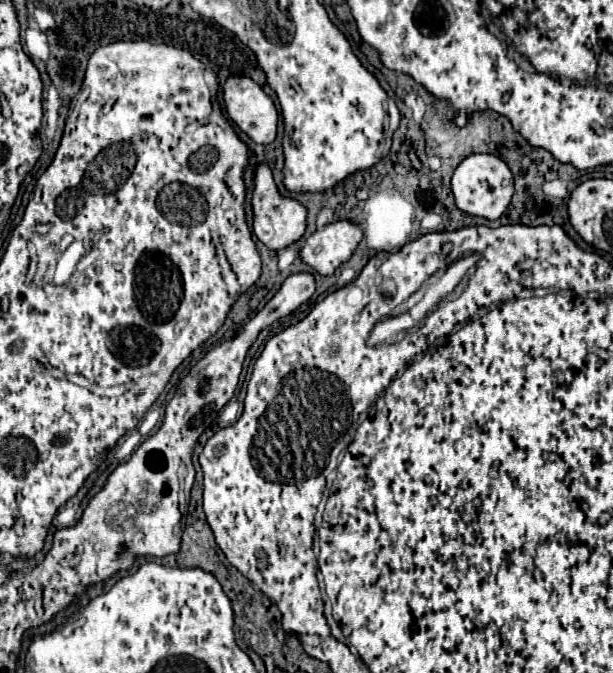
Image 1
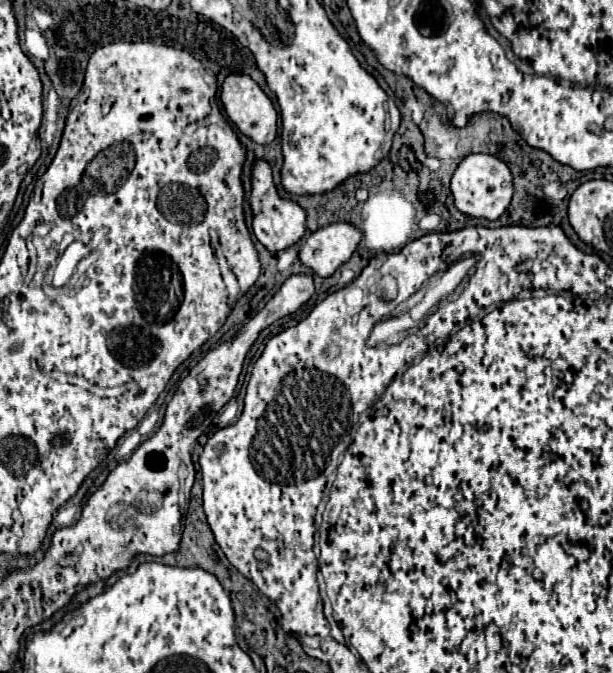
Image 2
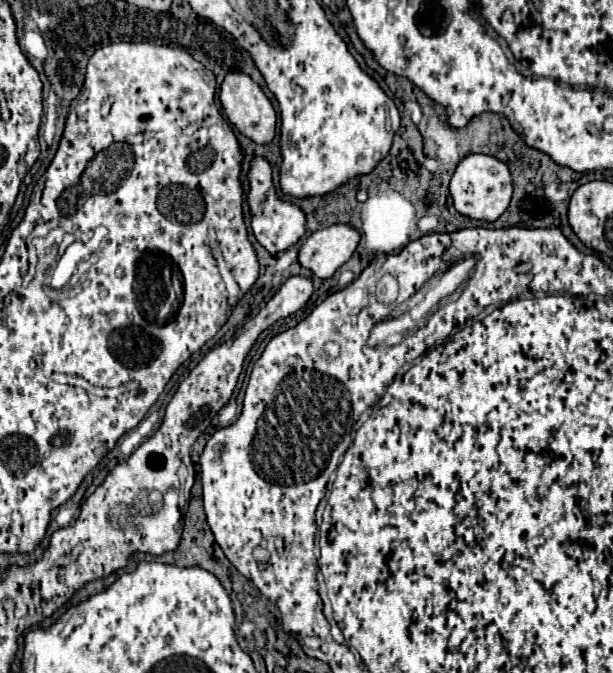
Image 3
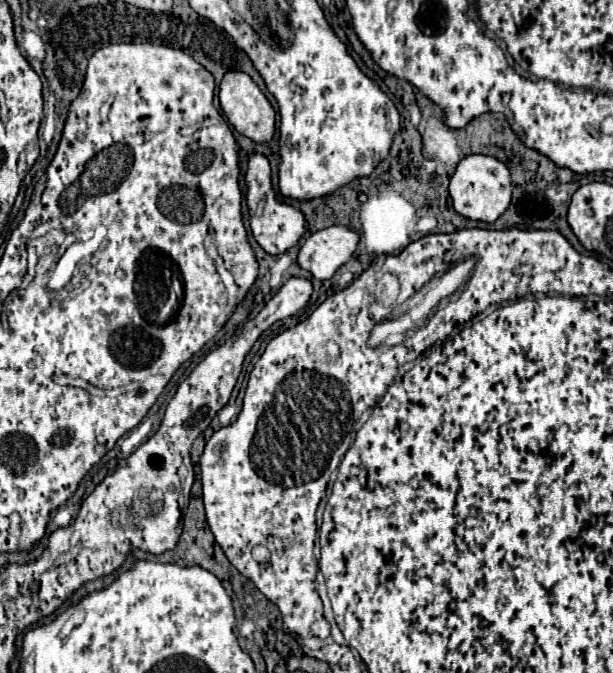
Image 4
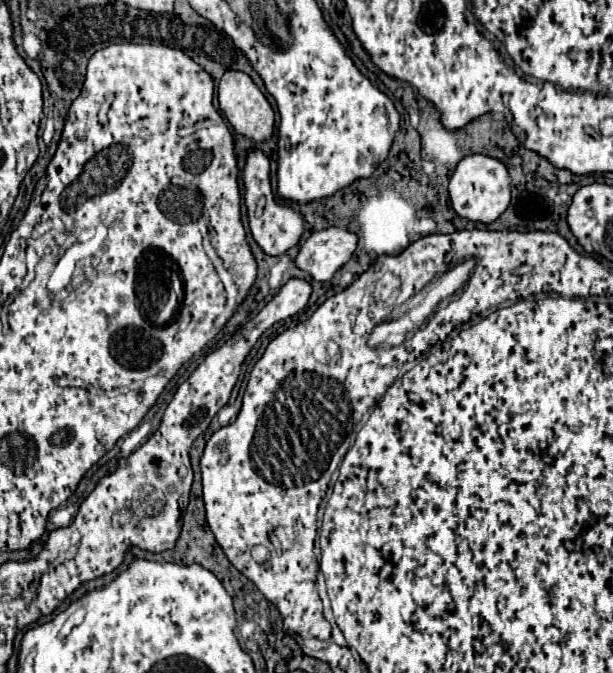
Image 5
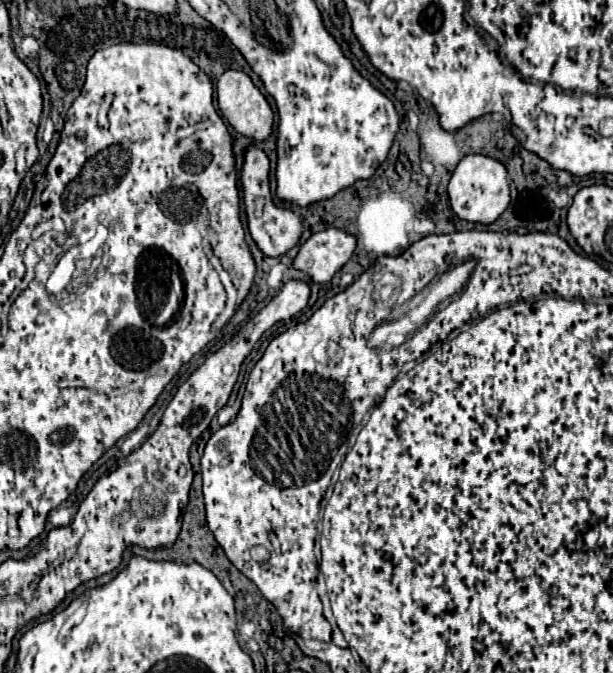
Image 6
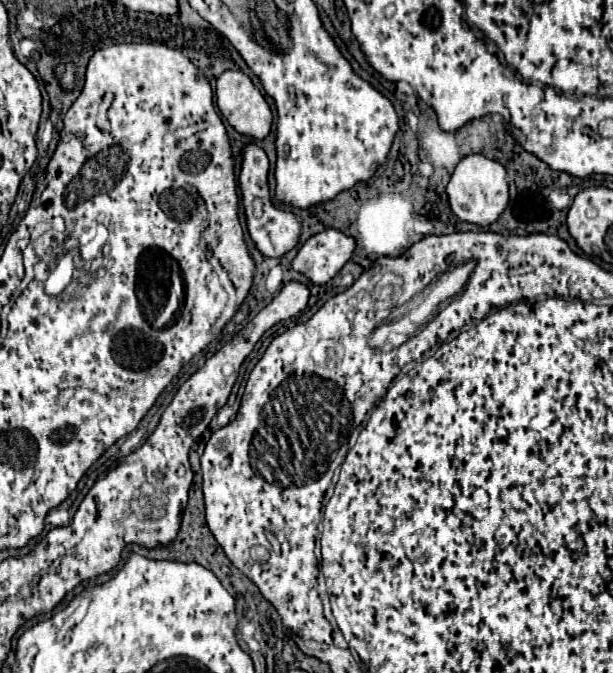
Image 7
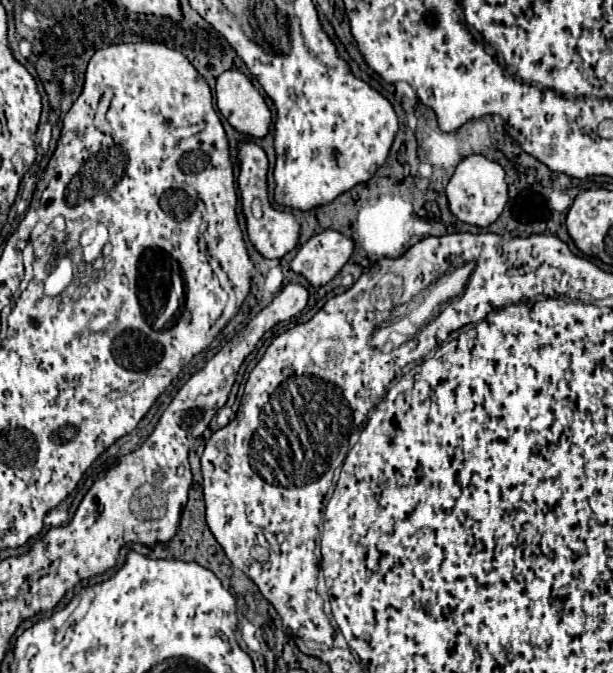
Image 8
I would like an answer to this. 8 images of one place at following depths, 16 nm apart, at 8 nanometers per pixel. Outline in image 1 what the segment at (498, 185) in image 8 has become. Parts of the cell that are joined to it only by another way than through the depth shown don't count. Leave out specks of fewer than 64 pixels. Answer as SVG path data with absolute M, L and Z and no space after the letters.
M470 154L464 158L454 176L452 176L452 192L456 198L456 206L472 216L482 216L488 220L496 220L508 208L514 194L514 178L506 162L494 154Z

